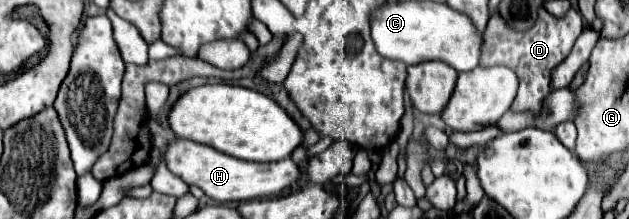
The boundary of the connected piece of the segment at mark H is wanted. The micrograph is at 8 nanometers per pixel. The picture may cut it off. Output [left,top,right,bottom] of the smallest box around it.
[164,139,302,203]

